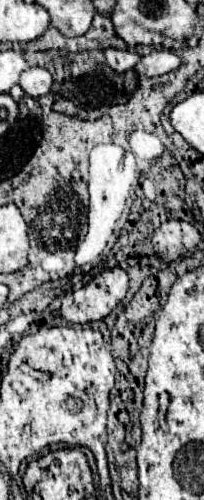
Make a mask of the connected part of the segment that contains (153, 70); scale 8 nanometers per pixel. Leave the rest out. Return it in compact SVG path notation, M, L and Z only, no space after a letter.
M159 48L159 50L153 50L151 54L143 56L139 60L139 64L135 66L135 70L137 70L137 74L145 74L145 76L161 76L161 74L167 74L167 72L179 68L179 64L181 64L181 60L173 50Z

